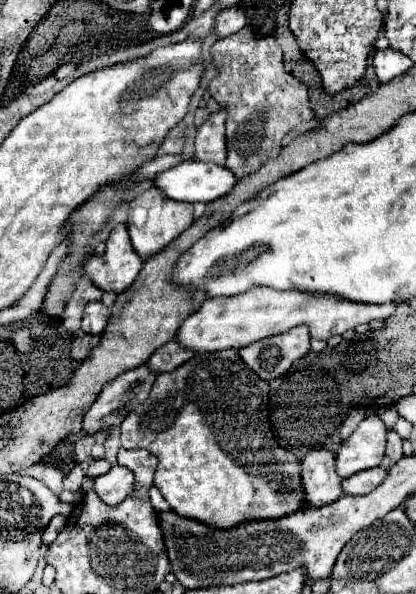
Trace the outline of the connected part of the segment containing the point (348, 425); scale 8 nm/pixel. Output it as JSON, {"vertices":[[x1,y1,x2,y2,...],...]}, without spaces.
{"vertices":[[354,408,354,410,350,410,350,412,346,414,346,418,344,418,344,422,342,422,342,428,340,428,340,438,342,438,342,440,346,440,346,438,356,430,360,418,364,418,364,410,362,410,362,408]]}

